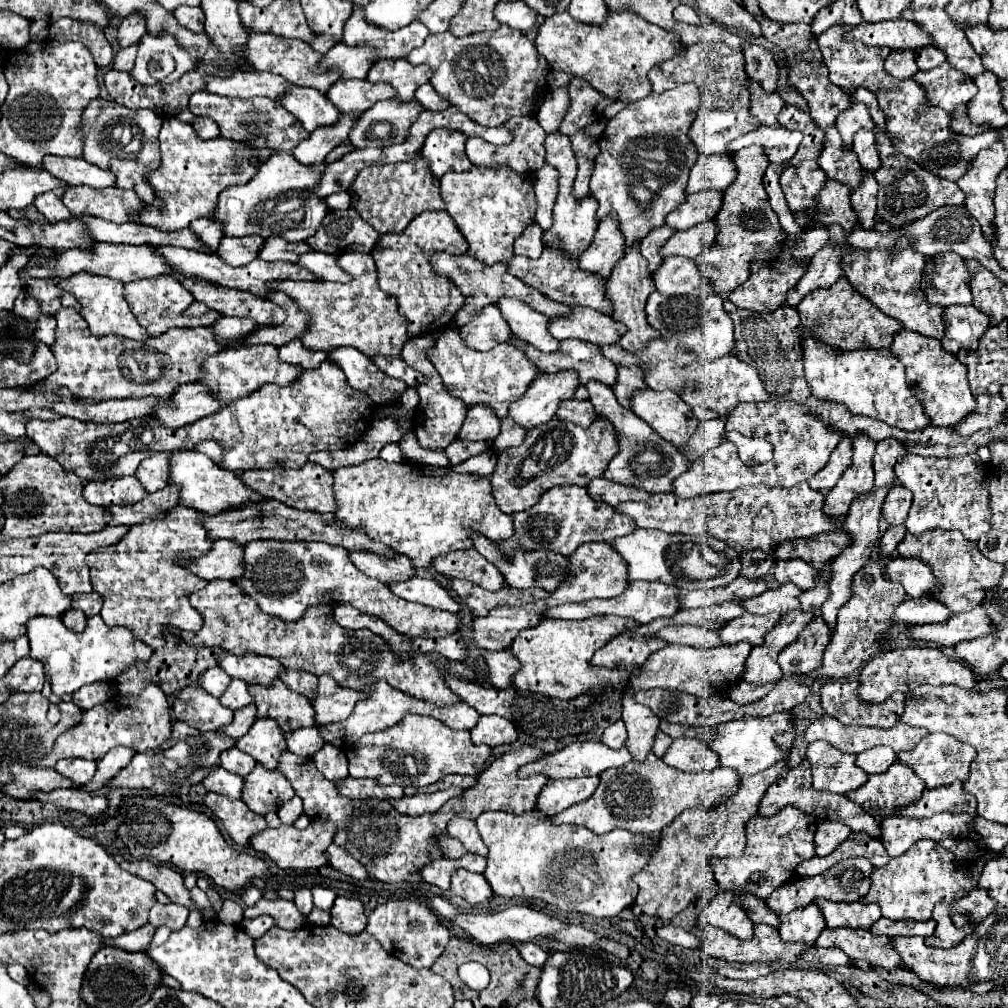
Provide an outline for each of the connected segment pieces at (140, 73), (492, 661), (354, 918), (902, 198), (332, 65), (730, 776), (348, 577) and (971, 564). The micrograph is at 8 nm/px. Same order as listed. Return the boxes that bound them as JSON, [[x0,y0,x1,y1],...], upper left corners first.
[[130,33,194,85],[482,649,520,689],[330,897,366,935],[874,133,966,229],[320,43,374,79],[548,753,738,833],[234,541,458,637],[898,531,1004,613]]

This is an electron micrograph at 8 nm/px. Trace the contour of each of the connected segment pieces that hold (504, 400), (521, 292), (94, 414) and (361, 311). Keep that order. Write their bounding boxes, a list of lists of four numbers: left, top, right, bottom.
[[428,329,540,419],[430,253,570,325],[50,399,160,423],[270,253,406,357]]

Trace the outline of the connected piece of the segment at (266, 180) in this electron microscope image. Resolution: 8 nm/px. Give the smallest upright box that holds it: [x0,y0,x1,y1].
[210,151,326,241]

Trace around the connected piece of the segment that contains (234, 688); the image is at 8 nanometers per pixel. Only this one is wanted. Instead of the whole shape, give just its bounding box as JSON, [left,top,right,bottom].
[220,677,254,711]

